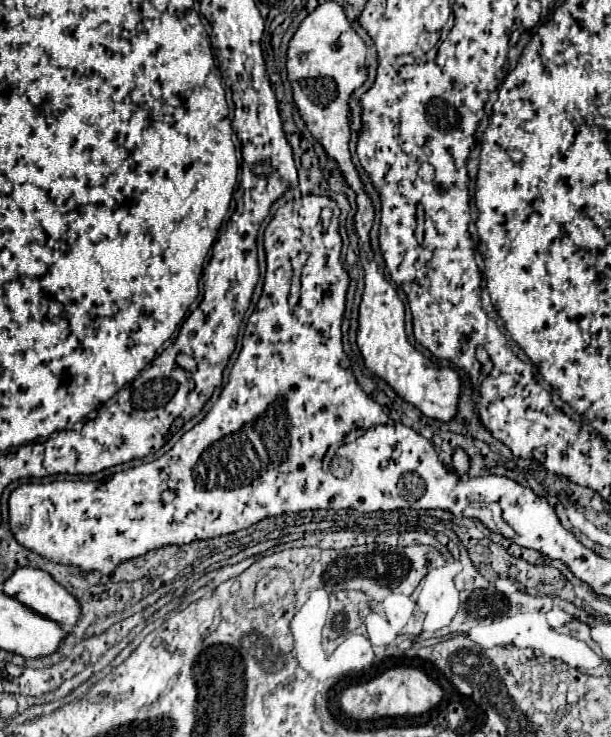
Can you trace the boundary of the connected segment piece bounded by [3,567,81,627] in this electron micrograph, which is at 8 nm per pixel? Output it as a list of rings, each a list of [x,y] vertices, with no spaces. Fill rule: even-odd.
[[[33,567],[17,569],[3,589],[9,597],[15,597],[23,605],[59,621],[65,627],[73,627],[79,621],[81,605],[79,601],[59,585],[49,573]]]

